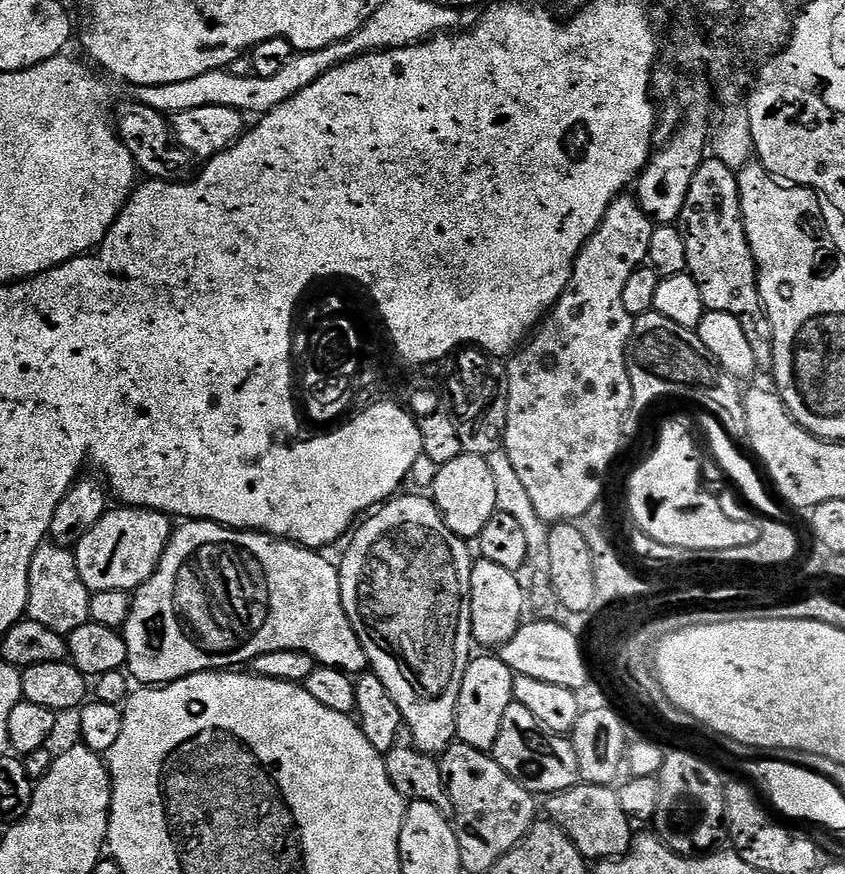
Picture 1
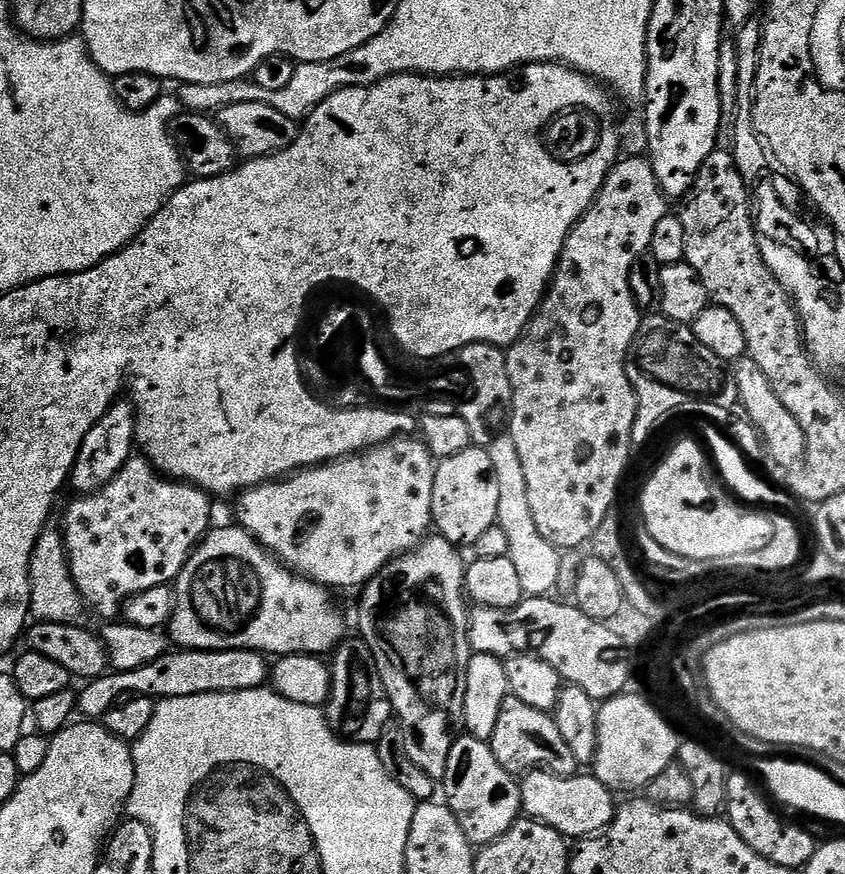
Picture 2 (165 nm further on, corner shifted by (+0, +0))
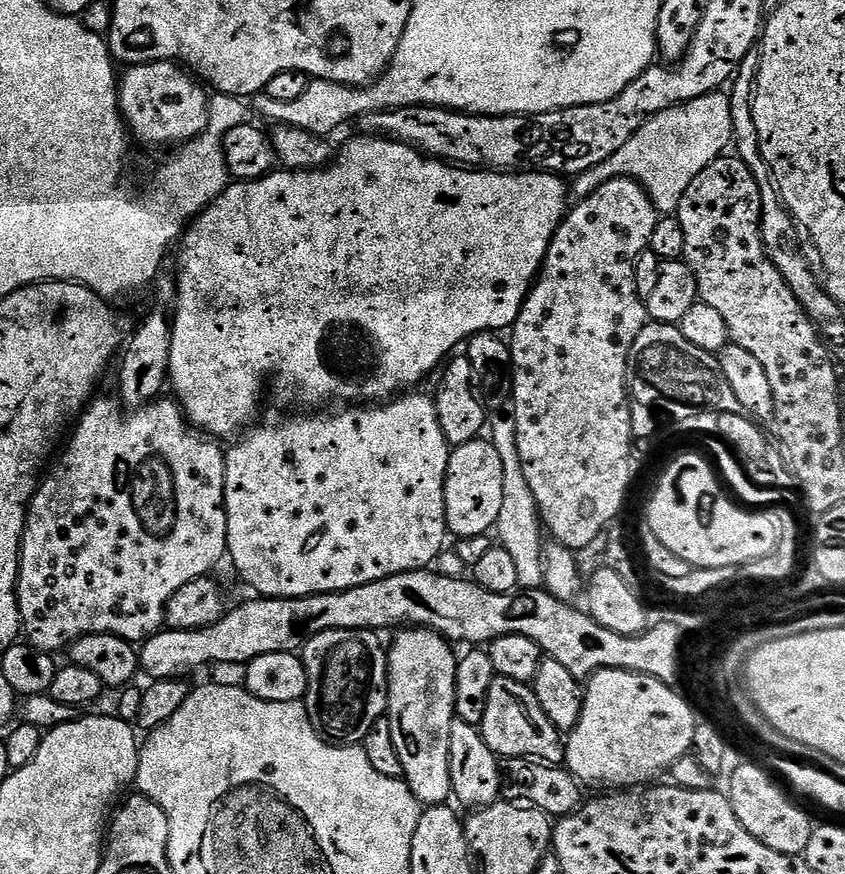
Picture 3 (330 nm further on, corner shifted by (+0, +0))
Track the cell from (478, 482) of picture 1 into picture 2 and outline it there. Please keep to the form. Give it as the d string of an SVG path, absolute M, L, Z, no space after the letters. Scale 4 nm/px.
M473 446L446 458L436 465L434 474L434 494L432 495L432 522L435 531L457 546L474 546L482 538L485 530L490 530L498 518L498 478L494 475L494 462L490 462L487 447Z

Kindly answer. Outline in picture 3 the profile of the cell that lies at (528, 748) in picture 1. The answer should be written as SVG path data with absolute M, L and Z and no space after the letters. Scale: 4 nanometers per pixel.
M495 676L490 682L490 694L486 694L486 714L478 725L486 746L498 758L543 762L553 766L564 759L565 741L562 733L550 726L550 718L542 714L538 698L534 698L531 687L514 682L512 678Z

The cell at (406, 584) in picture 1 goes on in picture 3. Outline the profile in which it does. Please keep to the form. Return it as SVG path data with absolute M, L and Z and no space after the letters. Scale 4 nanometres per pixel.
M419 626L395 633L388 654L388 710L394 750L402 758L402 777L421 805L448 804L450 782L450 726L456 719L456 661L453 645L439 632Z

